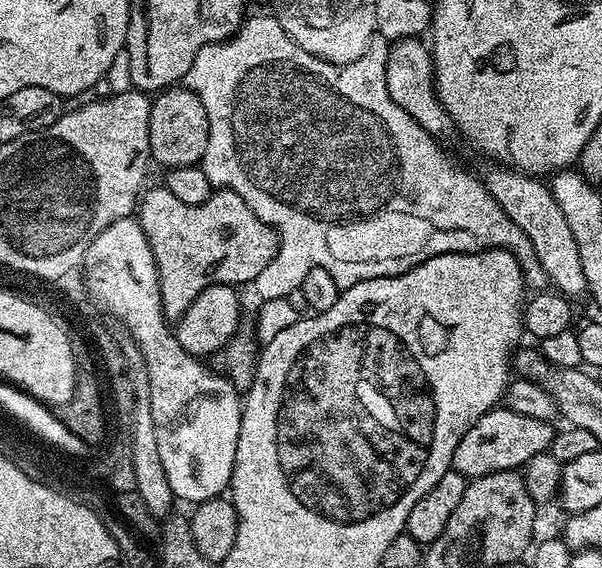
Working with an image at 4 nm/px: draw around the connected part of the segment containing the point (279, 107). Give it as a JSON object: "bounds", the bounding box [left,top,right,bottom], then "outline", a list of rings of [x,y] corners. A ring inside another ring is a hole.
{"bounds":[186,16,546,302],"outline":[[[249,16],[227,41],[216,41],[213,45],[202,47],[202,51],[194,55],[194,63],[186,78],[187,87],[196,93],[206,109],[206,115],[209,116],[208,150],[202,160],[206,179],[210,179],[216,189],[229,189],[242,195],[250,211],[254,211],[254,215],[258,215],[262,223],[272,226],[280,237],[279,251],[266,267],[266,271],[262,271],[262,275],[258,275],[254,282],[261,302],[288,298],[292,291],[299,289],[302,279],[306,279],[312,269],[330,271],[334,283],[343,291],[366,279],[393,277],[405,273],[426,259],[443,253],[483,253],[485,249],[506,249],[513,253],[524,273],[525,282],[536,291],[545,288],[546,278],[538,263],[538,255],[534,255],[534,247],[530,247],[530,239],[526,239],[522,227],[518,227],[518,223],[514,223],[510,215],[506,215],[506,211],[498,207],[498,203],[486,191],[479,176],[471,177],[466,170],[455,169],[451,159],[440,150],[441,142],[431,137],[413,117],[406,115],[406,111],[398,107],[398,103],[394,103],[394,99],[390,99],[390,91],[386,87],[386,59],[390,42],[386,38],[379,35],[373,37],[367,53],[345,65],[335,65],[298,47],[298,43],[280,26],[275,16],[267,16]]]}

